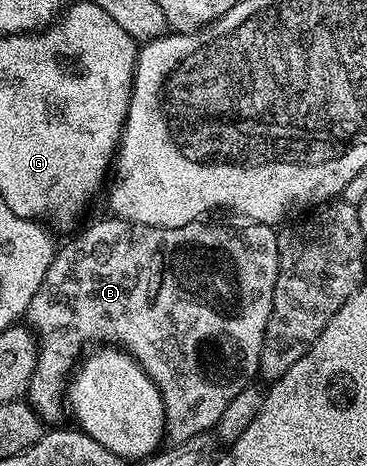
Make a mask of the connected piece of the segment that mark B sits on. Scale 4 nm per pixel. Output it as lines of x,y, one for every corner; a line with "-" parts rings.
106,217
100,223
87,227
76,239
60,246
55,252
53,261
45,273
45,281
41,281
41,289
33,297
25,316
26,322
33,328
33,334
39,349
39,359
34,367
33,377
28,387
27,401
44,422
57,420
65,413
64,395
69,376
76,366
77,360
84,354
83,343
91,345
114,345
139,362
141,369
153,382
163,398
163,417
165,435
172,444
189,441
189,437
208,434
221,421
221,413
225,413
229,401
241,393
241,389
252,386
259,375
259,354
263,348
265,325
271,316
273,305
273,289
277,285
277,231
274,226
265,223
251,223
247,227
218,227
215,223
196,221
186,223
183,227
150,227
140,223
130,223
127,219

